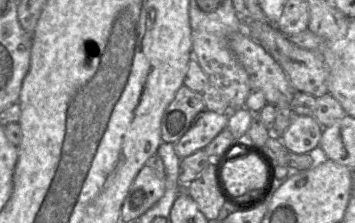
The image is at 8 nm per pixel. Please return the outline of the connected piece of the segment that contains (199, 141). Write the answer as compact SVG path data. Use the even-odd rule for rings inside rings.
M204 110L195 119L188 131L175 143L174 148L180 158L185 158L198 150L203 150L211 141L227 128L228 114Z

